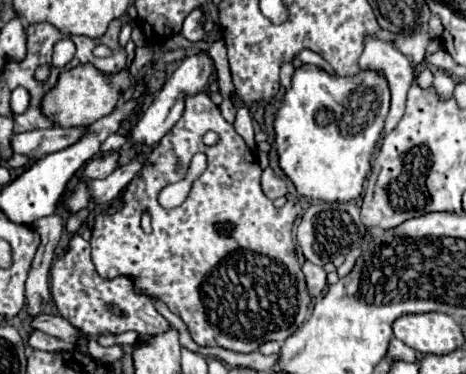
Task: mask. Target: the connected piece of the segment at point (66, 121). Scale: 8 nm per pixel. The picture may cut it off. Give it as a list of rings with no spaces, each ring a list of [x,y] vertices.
[[[80,65],[70,71],[60,73],[56,85],[42,97],[42,115],[48,117],[58,127],[78,127],[84,129],[92,125],[92,121],[98,121],[100,117],[112,113],[116,107],[116,101],[120,93],[130,85],[128,69],[122,69],[116,75],[102,75],[92,65]]]

